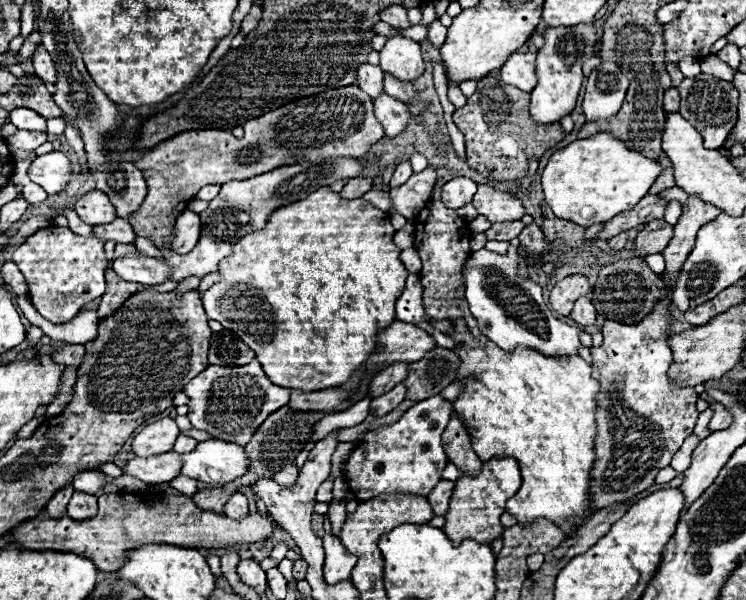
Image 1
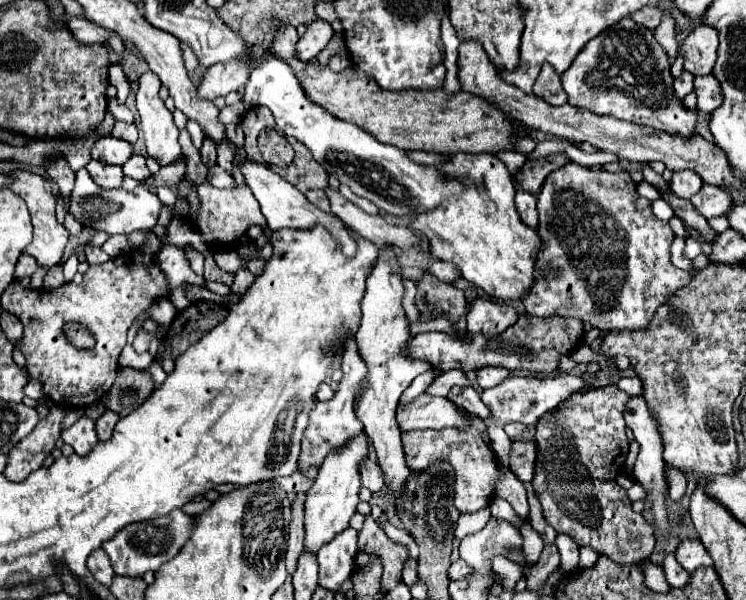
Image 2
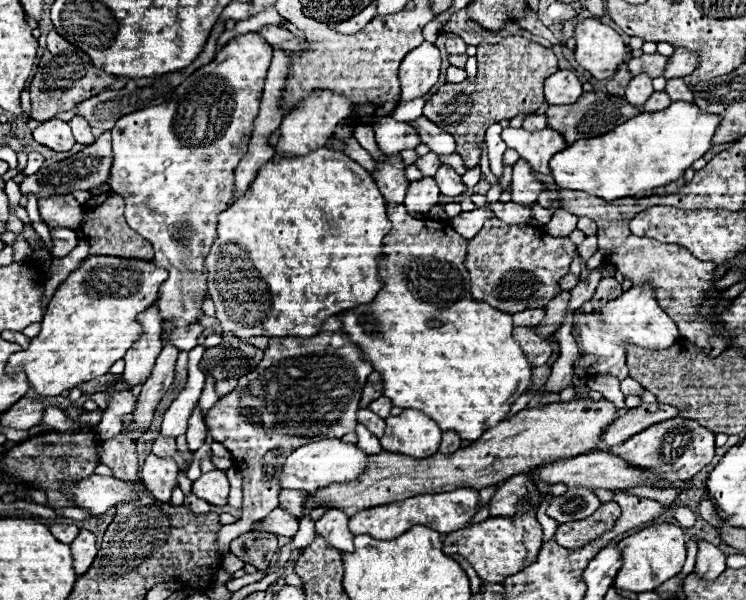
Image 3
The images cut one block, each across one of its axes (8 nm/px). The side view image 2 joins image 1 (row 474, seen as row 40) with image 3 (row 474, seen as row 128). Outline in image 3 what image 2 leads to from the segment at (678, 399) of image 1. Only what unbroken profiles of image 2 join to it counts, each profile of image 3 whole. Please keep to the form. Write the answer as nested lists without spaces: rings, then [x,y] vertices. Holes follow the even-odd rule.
[[[678,416],[634,434],[630,440],[610,448],[608,452],[622,456],[626,462],[638,468],[658,468],[658,476],[666,476],[666,480],[690,480],[696,472],[700,472],[704,466],[712,462],[714,450],[716,444],[714,434],[710,430],[702,428],[696,420]]]

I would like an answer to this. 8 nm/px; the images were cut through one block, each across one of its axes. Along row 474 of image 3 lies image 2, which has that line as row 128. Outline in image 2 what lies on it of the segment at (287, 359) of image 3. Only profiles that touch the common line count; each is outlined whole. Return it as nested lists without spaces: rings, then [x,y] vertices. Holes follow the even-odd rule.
[[[250,108],[248,114],[242,118],[242,128],[244,128],[244,150],[248,154],[248,158],[254,158],[256,162],[260,160],[258,156],[258,148],[256,148],[256,138],[260,134],[260,128],[266,126],[276,126],[274,124],[274,116],[268,108]]]

